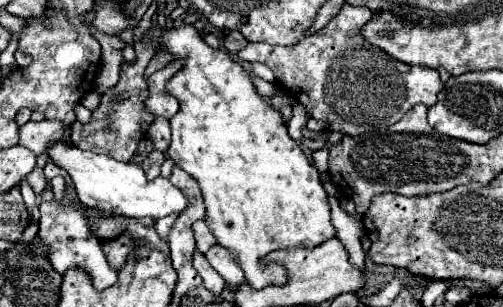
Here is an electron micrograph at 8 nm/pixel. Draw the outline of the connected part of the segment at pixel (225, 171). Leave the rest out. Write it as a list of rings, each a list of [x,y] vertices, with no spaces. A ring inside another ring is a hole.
[[[152,25],[144,33],[144,43],[154,47],[156,51],[166,49],[174,59],[184,59],[184,67],[178,69],[166,85],[166,91],[180,103],[180,111],[170,119],[172,143],[168,147],[168,155],[178,167],[198,179],[206,205],[208,227],[216,235],[218,243],[230,249],[238,259],[244,277],[252,287],[260,289],[270,283],[284,283],[284,267],[260,267],[260,257],[274,249],[316,247],[336,235],[330,223],[330,205],[320,183],[318,169],[308,161],[300,145],[288,135],[282,113],[256,91],[250,73],[238,61],[234,61],[228,51],[212,49],[194,25]]]

